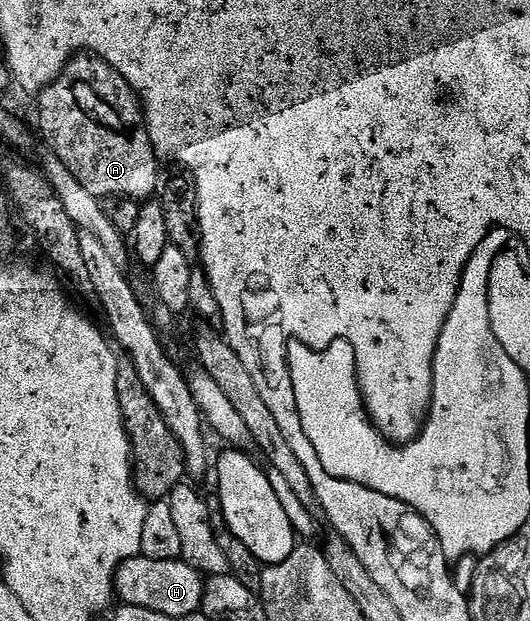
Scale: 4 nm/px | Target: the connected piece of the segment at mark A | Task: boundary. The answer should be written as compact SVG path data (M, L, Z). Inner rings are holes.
M82 55L71 60L63 69L62 74L47 89L43 89L41 93L37 94L36 101L38 101L38 129L42 132L43 139L46 140L45 144L64 161L65 167L72 171L72 175L80 181L81 187L84 187L85 190L90 191L99 199L128 197L139 203L153 198L159 192L158 165L160 166L160 158L154 152L154 145L148 135L146 115L142 112L142 103L139 101L137 93L134 92L134 88L124 79L124 75L120 75L120 71L113 69L107 61L101 61L100 58L93 55Z

